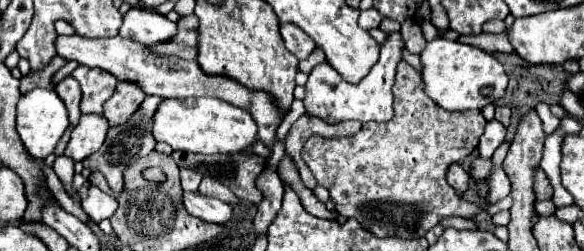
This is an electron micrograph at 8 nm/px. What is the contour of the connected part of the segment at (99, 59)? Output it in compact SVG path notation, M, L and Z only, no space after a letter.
M77 34L57 36L55 48L57 48L57 54L65 60L75 60L75 62L89 66L89 68L109 70L119 80L137 82L145 90L145 94L155 94L161 98L177 98L177 100L185 100L185 98L193 98L193 96L215 96L219 100L225 100L233 106L247 110L259 126L259 140L271 150L271 156L267 158L267 164L265 164L265 170L257 178L257 188L261 190L263 198L257 206L259 210L255 216L255 234L267 232L267 226L273 222L273 218L277 216L277 212L281 208L283 184L281 184L281 178L277 174L277 166L285 156L285 140L277 138L277 128L283 122L285 110L281 110L281 106L277 106L277 100L271 94L253 92L229 76L205 74L195 60L181 60L177 56L159 56L159 54L151 52L145 44L139 44L139 42L121 38L121 36L115 36L115 38L81 38Z

